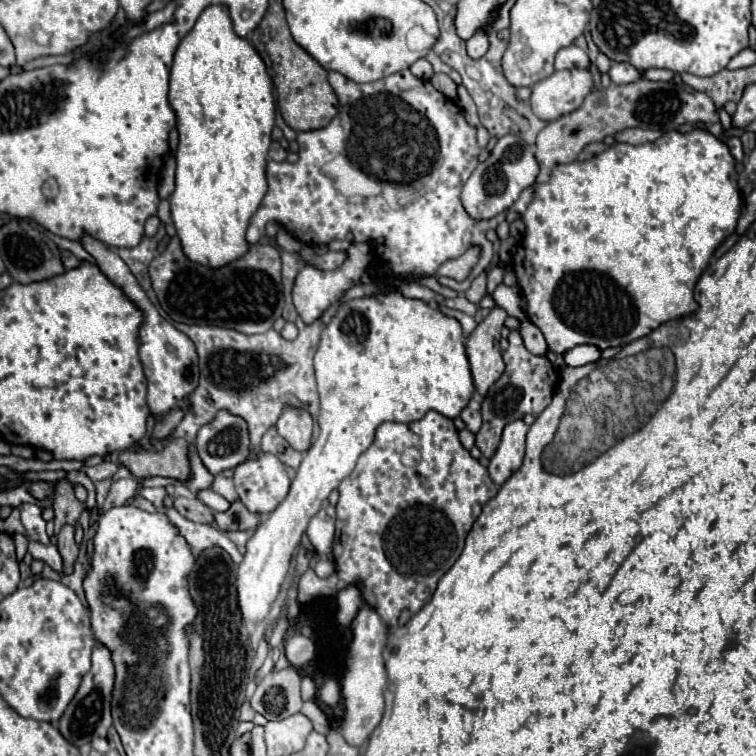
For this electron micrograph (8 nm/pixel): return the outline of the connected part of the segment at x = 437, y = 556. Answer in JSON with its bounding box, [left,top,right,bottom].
[333,411,499,627]

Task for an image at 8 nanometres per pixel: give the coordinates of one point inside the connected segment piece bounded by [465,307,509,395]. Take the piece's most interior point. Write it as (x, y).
(483, 350)

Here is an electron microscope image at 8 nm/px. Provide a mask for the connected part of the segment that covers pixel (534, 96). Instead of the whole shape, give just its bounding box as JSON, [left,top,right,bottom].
[529,71,593,121]

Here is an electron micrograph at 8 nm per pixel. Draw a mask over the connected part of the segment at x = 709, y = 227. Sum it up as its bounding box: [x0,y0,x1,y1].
[513,127,741,355]

